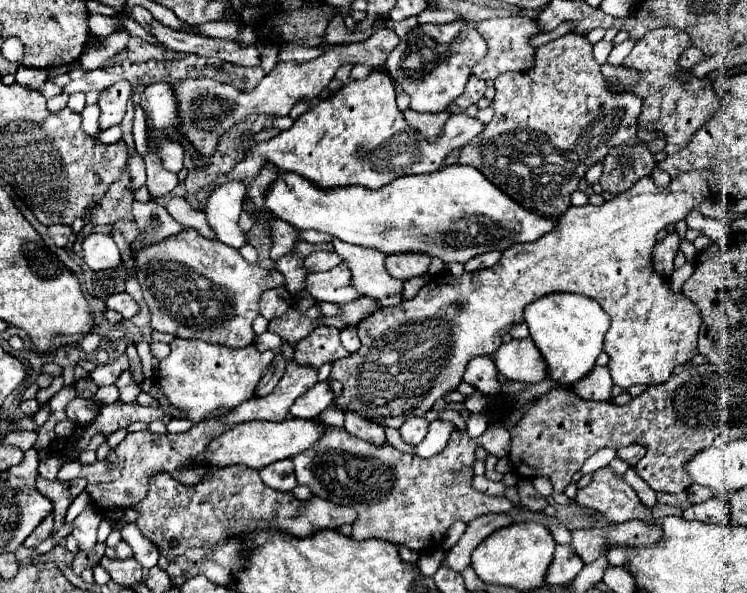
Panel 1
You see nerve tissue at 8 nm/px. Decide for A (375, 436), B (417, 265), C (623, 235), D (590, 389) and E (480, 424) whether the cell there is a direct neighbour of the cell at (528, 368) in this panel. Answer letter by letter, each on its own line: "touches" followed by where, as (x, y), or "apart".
A: apart
B: apart
C: touches (496, 349)
D: apart
E: apart

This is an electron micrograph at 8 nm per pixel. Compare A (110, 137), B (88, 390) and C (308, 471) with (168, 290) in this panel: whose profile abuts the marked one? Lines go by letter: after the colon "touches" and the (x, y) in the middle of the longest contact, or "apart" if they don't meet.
A: apart
B: apart
C: apart

